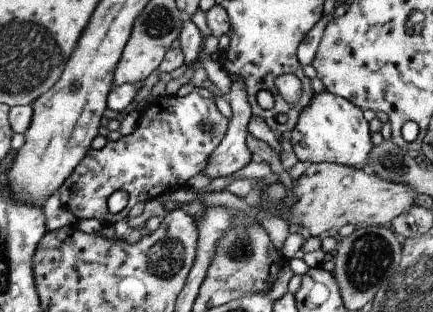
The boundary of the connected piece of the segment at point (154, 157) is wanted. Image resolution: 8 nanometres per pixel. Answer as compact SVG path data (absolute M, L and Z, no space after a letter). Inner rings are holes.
M194 88L194 90L180 97L176 94L158 96L155 100L140 111L137 127L129 136L116 135L108 138L102 149L90 148L86 157L74 169L73 174L60 187L60 203L62 209L73 213L78 221L82 219L99 219L103 225L114 225L123 217L128 216L130 209L136 203L144 203L152 199L158 199L162 195L187 187L190 177L203 173L206 169L209 157L217 149L218 144L226 135L229 120L216 106L214 94L205 88ZM118 191L127 191L129 201L127 206L116 214L108 210L108 197Z

